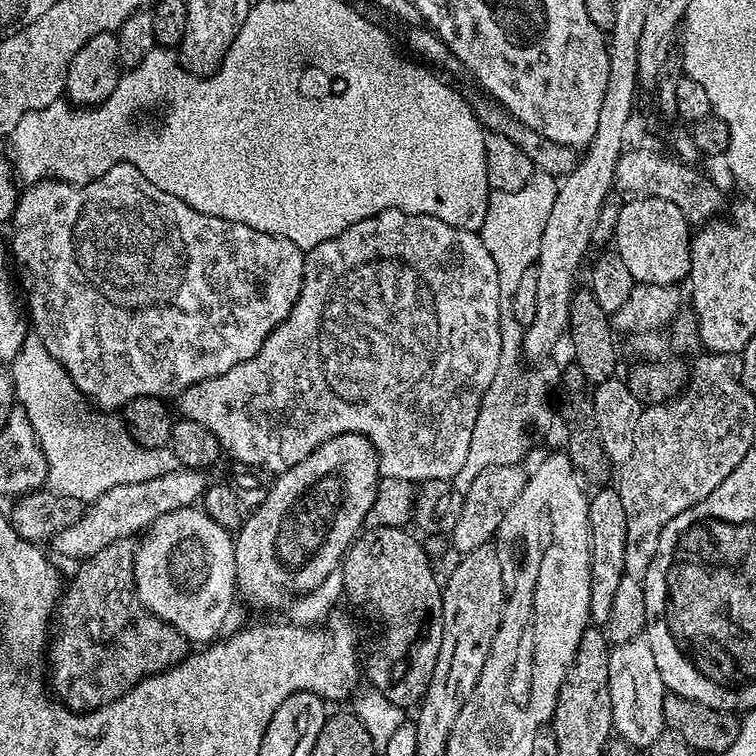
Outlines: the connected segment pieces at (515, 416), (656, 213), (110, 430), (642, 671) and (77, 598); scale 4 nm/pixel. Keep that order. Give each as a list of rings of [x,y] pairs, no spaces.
[[[504,314],[500,317],[500,333],[502,334],[502,354],[500,369],[496,372],[494,382],[490,382],[490,390],[480,403],[478,422],[474,422],[474,434],[470,434],[470,450],[466,454],[466,466],[458,470],[452,487],[460,492],[470,490],[470,482],[482,474],[482,470],[491,468],[509,468],[512,464],[521,463],[524,455],[531,450],[539,438],[540,432],[554,424],[554,404],[548,401],[548,395],[554,392],[552,372],[548,368],[528,368],[523,372],[516,363],[520,360],[520,352],[524,348],[524,328],[516,317]]]
[[[642,196],[629,199],[629,201],[629,204],[626,204],[626,202],[620,204],[620,213],[618,214],[618,222],[614,233],[614,251],[620,255],[622,262],[626,262],[626,267],[629,268],[630,274],[641,284],[679,285],[681,283],[680,280],[687,281],[692,271],[692,245],[690,243],[690,225],[687,218],[682,214],[682,210],[678,210],[678,206],[674,206],[674,202],[666,202],[657,196]]]
[[[32,338],[25,343],[16,355],[16,359],[11,361],[10,375],[16,391],[16,403],[22,409],[23,415],[28,417],[48,463],[46,484],[51,491],[81,502],[93,502],[111,487],[144,482],[146,479],[158,478],[159,475],[177,470],[178,465],[171,447],[143,448],[138,446],[134,438],[130,438],[130,434],[124,429],[123,419],[119,415],[109,414],[107,411],[93,407],[76,389],[64,367],[40,345],[39,340]]]
[[[639,638],[625,644],[615,645],[609,651],[610,662],[610,706],[612,707],[612,726],[615,735],[632,744],[635,748],[646,750],[665,732],[663,700],[666,689],[662,674],[658,674],[658,662],[650,650],[647,639]]]
[[[135,539],[116,540],[110,545],[103,547],[102,550],[94,554],[92,557],[83,561],[79,565],[80,568],[72,576],[72,581],[67,581],[66,591],[63,593],[62,599],[58,604],[58,620],[60,616],[60,629],[55,629],[54,635],[51,637],[50,643],[46,648],[46,668],[50,673],[50,688],[58,697],[59,703],[64,707],[69,708],[71,712],[92,712],[95,708],[106,706],[110,702],[114,702],[126,694],[129,690],[138,683],[139,680],[144,680],[147,676],[153,676],[159,672],[165,672],[167,668],[173,668],[178,662],[182,662],[190,654],[190,642],[176,629],[170,627],[164,620],[159,620],[154,613],[148,609],[138,598],[136,593],[136,583],[134,582],[134,558],[136,557]]]

